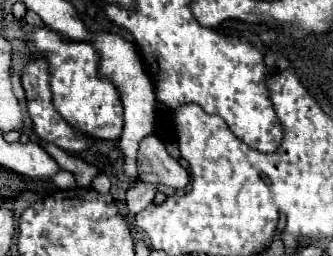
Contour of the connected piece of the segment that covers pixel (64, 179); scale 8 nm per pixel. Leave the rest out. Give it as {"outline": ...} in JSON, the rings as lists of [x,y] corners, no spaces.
{"outline":[[[62,170],[60,174],[56,174],[56,176],[52,178],[52,182],[54,182],[60,190],[68,190],[68,188],[74,188],[74,186],[76,186],[74,176],[72,176],[70,172],[66,172],[66,170]]]}

